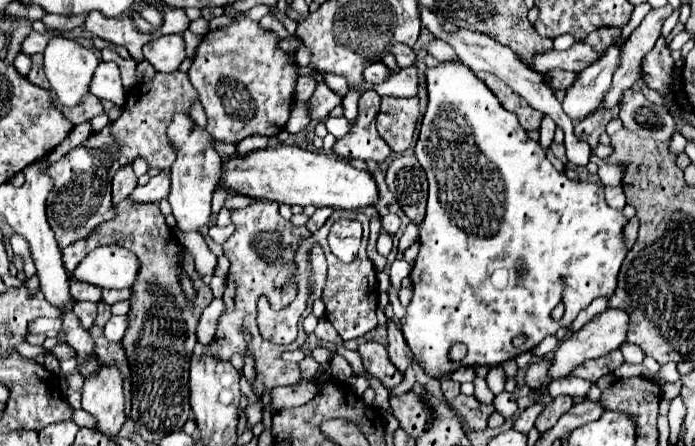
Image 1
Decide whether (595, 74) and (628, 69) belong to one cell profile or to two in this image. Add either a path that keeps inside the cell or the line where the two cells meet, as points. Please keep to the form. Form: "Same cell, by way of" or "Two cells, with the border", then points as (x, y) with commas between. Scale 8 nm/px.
Two cells, with the border (596, 111), (604, 100), (605, 94), (609, 91), (614, 71), (616, 71), (617, 66), (620, 64), (620, 46)

